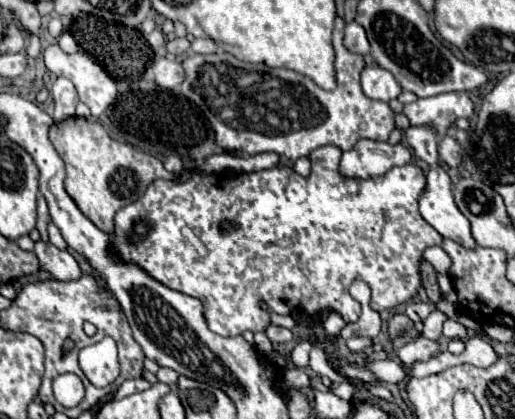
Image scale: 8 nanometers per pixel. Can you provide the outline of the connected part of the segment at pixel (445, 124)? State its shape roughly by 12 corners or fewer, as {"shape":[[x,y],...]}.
{"shape":[[466,92],[418,98],[404,106],[412,126],[432,122],[444,136],[457,119],[470,118]]}

